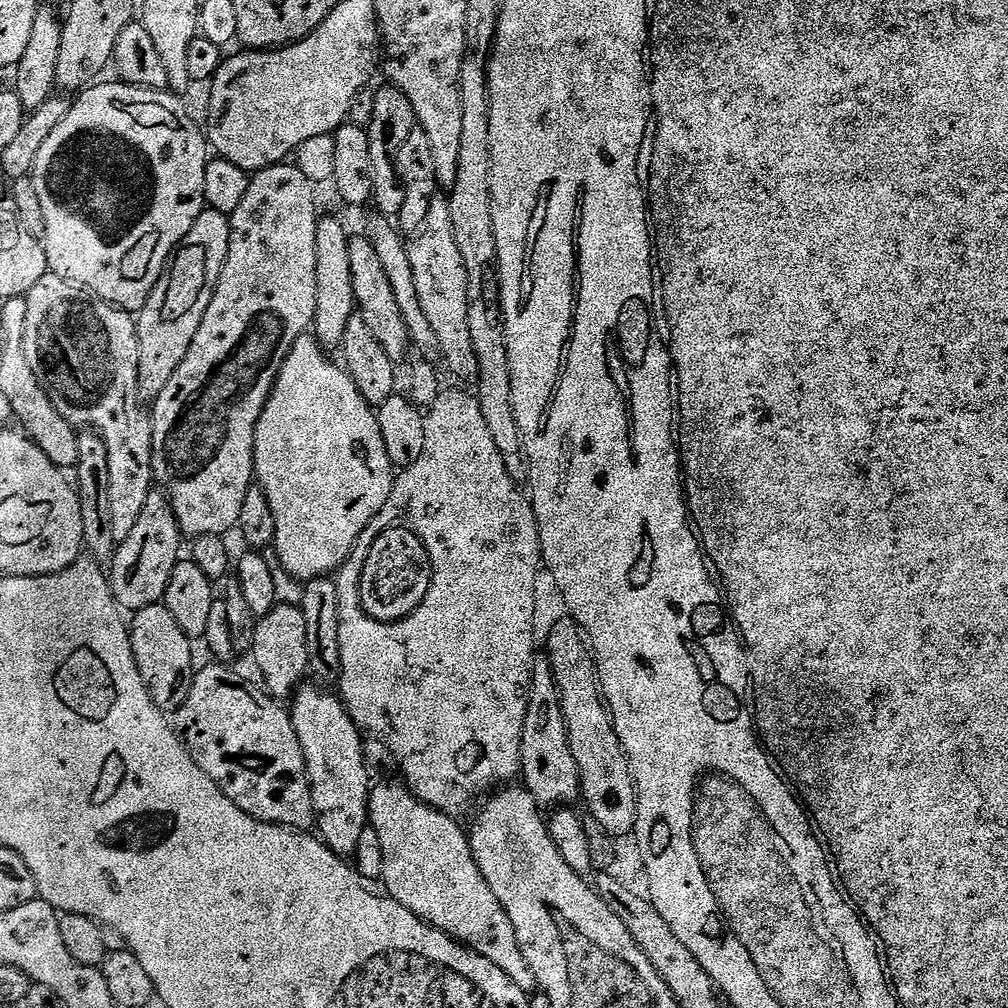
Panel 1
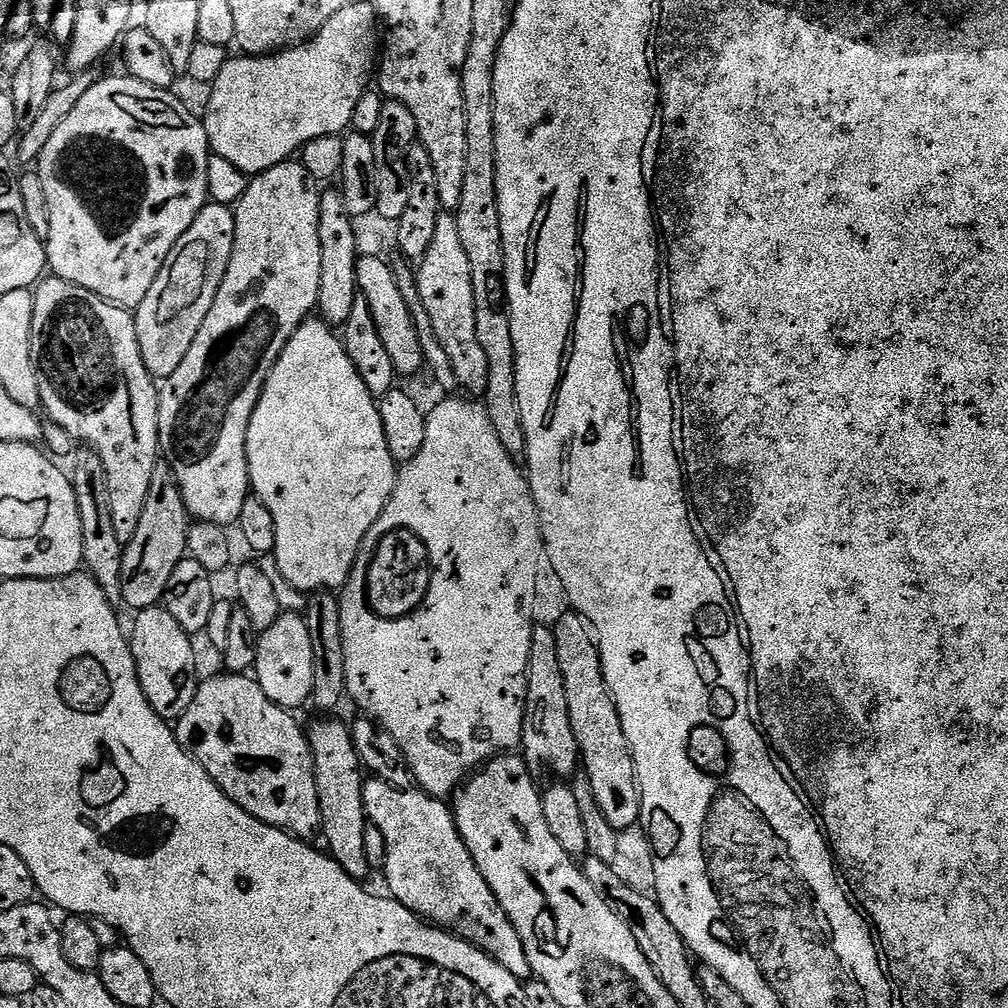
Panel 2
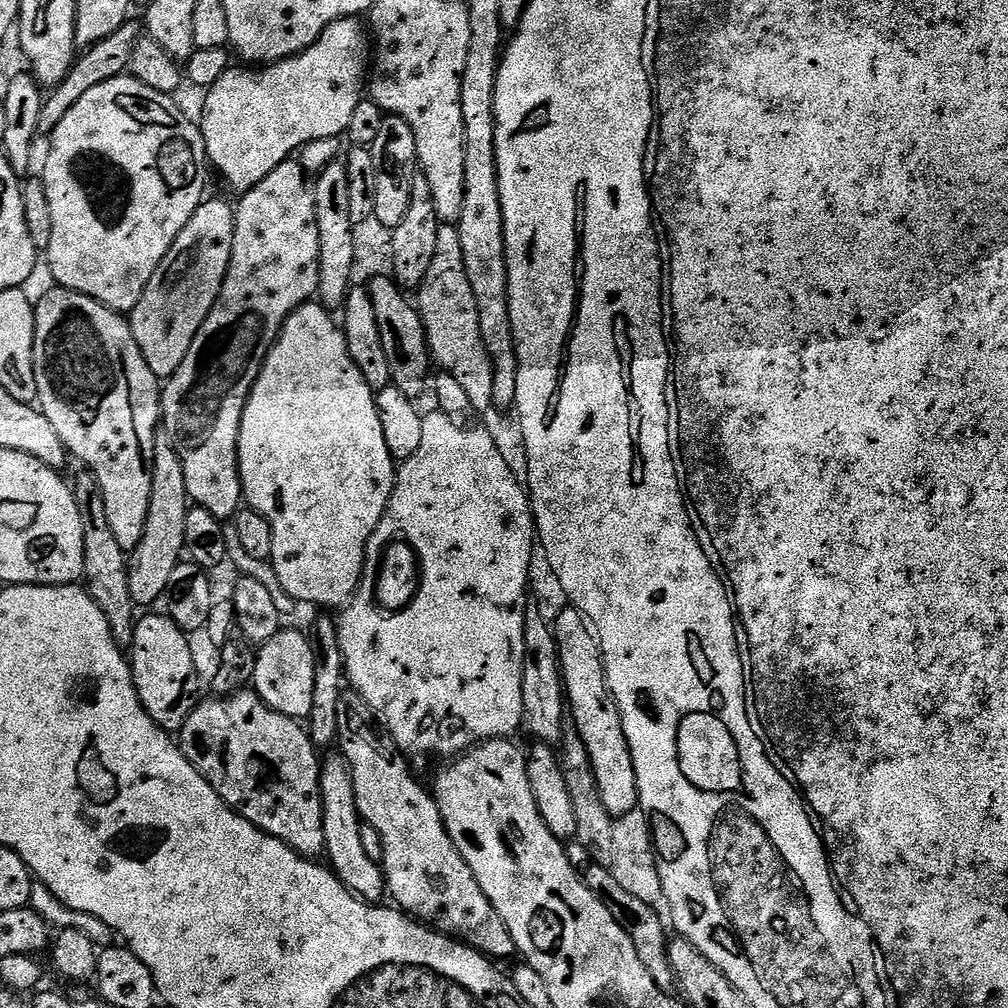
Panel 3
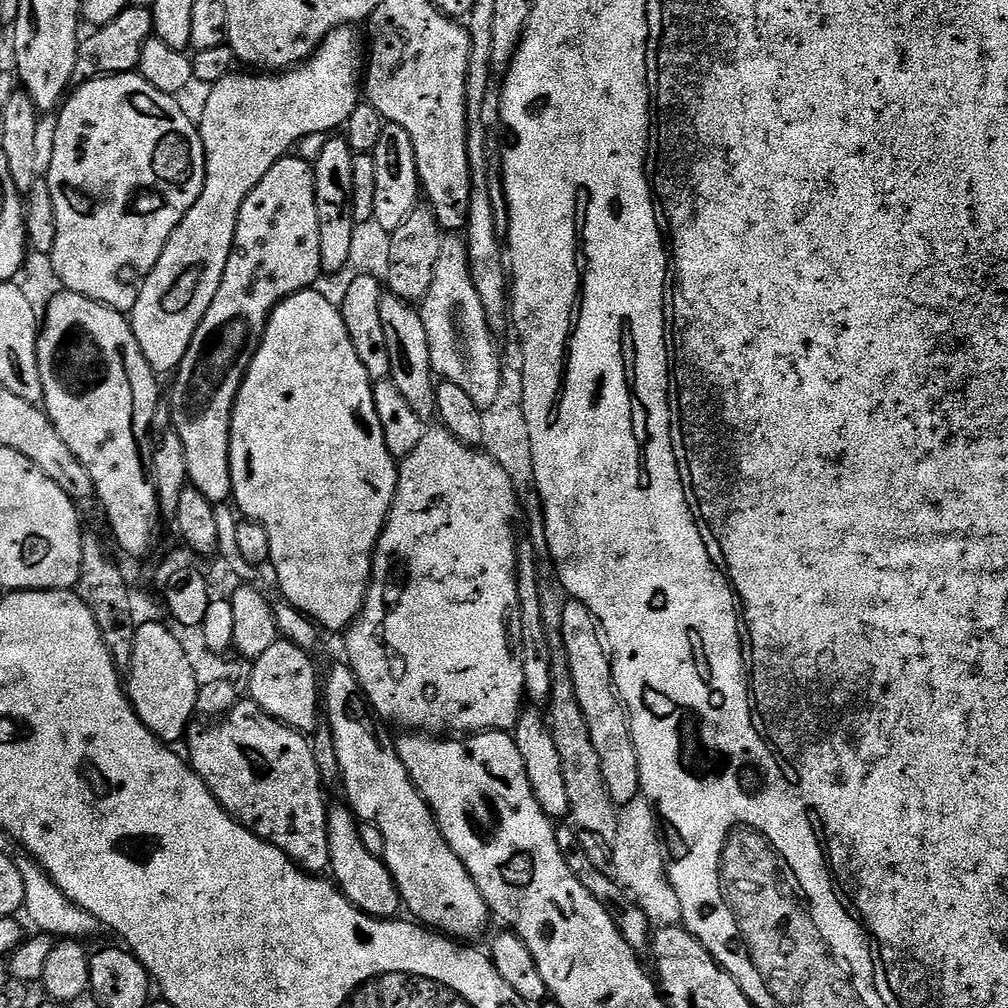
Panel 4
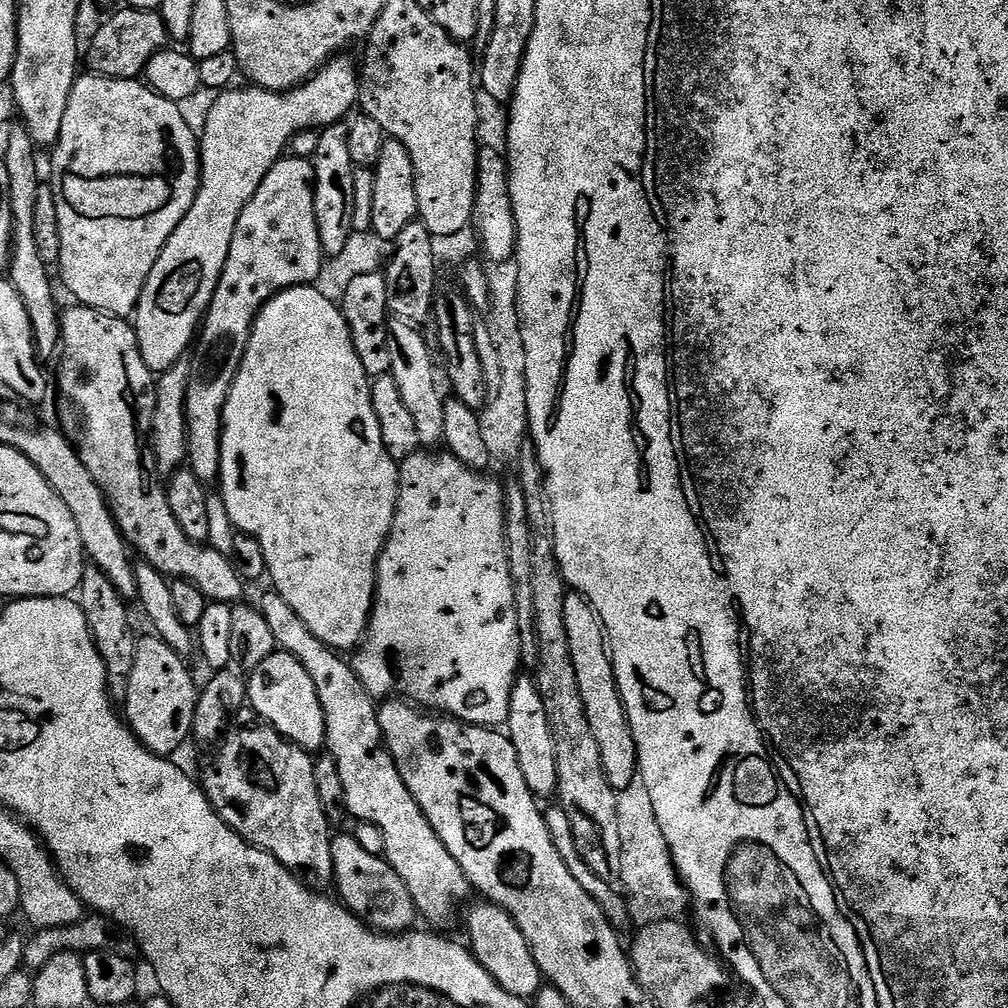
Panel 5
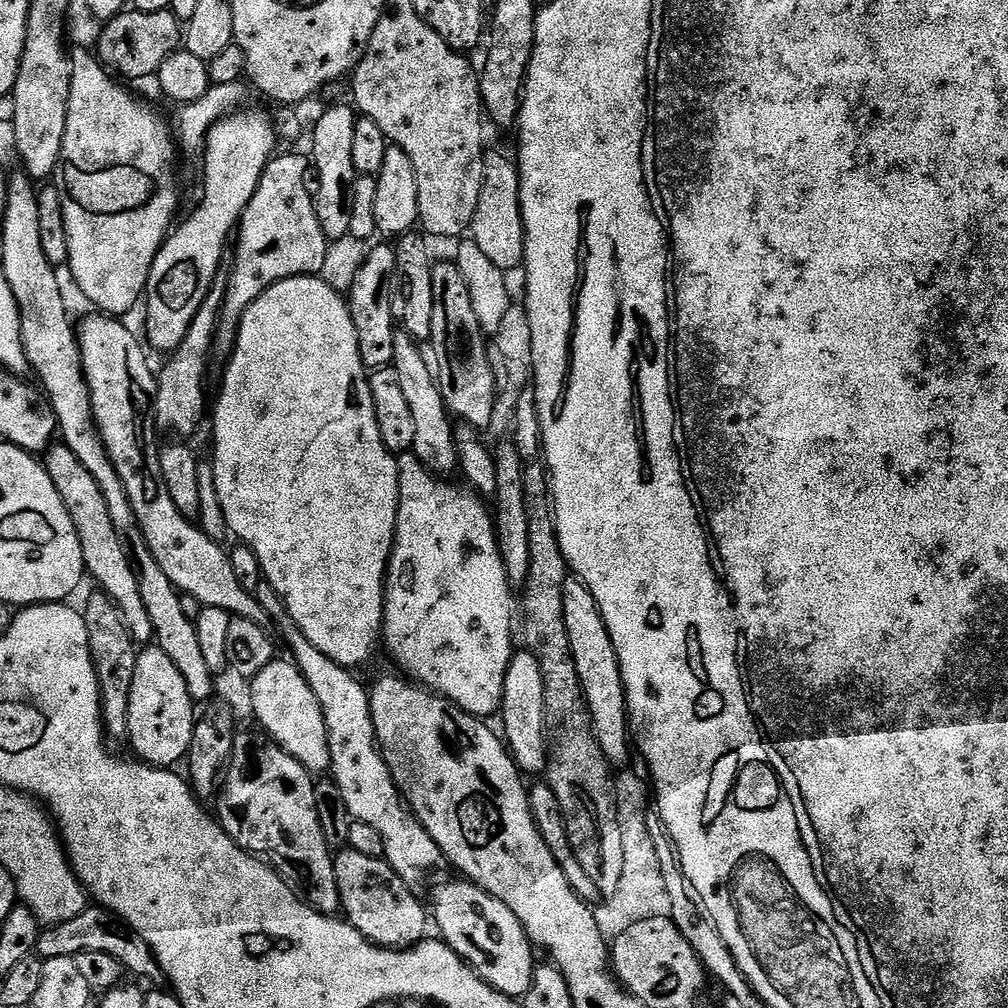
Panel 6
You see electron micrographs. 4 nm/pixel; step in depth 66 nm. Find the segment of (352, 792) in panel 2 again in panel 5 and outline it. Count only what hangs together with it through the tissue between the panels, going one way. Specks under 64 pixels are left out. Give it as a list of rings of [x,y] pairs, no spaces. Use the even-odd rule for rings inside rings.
[[[354,834],[348,836],[333,835],[332,857],[334,858],[334,888],[340,891],[339,903],[368,925],[369,928],[385,934],[403,934],[413,927],[418,920],[418,913],[414,902],[410,898],[410,890],[406,890],[406,882],[398,878],[398,874],[388,865],[383,856],[369,854],[358,842]]]

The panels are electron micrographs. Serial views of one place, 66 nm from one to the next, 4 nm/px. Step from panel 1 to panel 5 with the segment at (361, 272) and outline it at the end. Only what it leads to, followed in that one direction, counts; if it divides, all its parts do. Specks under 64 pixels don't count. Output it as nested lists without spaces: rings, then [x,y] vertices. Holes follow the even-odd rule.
[[[397,318],[389,319],[390,354],[392,370],[390,375],[398,382],[398,391],[402,393],[402,402],[410,409],[414,422],[418,425],[418,438],[421,445],[436,446],[444,439],[444,400],[436,393],[436,368],[432,365],[432,352],[424,341],[424,336],[415,323]]]

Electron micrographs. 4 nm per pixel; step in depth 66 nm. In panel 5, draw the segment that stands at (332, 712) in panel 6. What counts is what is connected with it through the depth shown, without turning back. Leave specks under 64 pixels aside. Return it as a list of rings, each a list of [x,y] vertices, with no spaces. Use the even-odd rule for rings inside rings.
[[[268,590],[258,601],[258,607],[262,618],[266,618],[266,623],[274,633],[277,649],[294,654],[294,658],[298,658],[298,662],[306,666],[310,678],[314,678],[314,690],[318,690],[318,702],[322,702],[322,714],[326,718],[326,752],[334,758],[334,762],[338,762],[338,774],[342,777],[342,786],[346,790],[349,817],[357,816],[357,821],[373,824],[378,826],[378,830],[382,830],[383,857],[398,874],[398,878],[406,882],[406,890],[410,890],[410,898],[417,913],[423,919],[425,916],[433,924],[429,924],[433,929],[448,930],[444,928],[454,927],[456,915],[459,914],[460,907],[462,912],[465,907],[464,899],[467,898],[468,892],[470,893],[468,879],[462,866],[458,866],[454,854],[450,854],[450,850],[442,846],[442,838],[434,834],[434,826],[430,826],[426,814],[422,814],[422,806],[414,802],[414,794],[406,790],[406,782],[402,782],[402,774],[398,774],[398,766],[384,744],[377,701],[366,690],[366,686],[362,686],[355,667],[349,661],[347,664],[337,649],[326,646],[326,642],[314,638],[310,626],[306,626],[306,622],[302,622],[302,618],[294,614],[294,609],[291,608],[290,602],[286,602],[286,598],[282,598],[275,590]]]

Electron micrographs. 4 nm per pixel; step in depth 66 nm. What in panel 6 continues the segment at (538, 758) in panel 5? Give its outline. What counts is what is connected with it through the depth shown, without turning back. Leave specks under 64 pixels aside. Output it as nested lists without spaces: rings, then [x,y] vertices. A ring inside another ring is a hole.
[[[517,651],[509,662],[498,720],[504,723],[502,736],[513,760],[516,761],[516,767],[529,777],[536,776],[539,772],[541,775],[548,766],[548,734],[544,713],[542,671],[533,652]]]

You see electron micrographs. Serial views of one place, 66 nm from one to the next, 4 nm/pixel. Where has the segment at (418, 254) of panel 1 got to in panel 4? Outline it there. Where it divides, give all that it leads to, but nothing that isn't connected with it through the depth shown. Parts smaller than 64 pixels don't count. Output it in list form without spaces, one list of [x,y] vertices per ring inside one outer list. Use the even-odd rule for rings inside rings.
[[[448,238],[441,243],[438,266],[434,266],[434,282],[419,305],[422,326],[426,326],[426,342],[430,342],[433,373],[441,381],[462,386],[480,412],[489,410],[498,399],[502,385],[502,352],[496,349],[494,333],[486,322],[486,310],[478,299],[478,290],[470,278],[468,245],[463,239]]]

